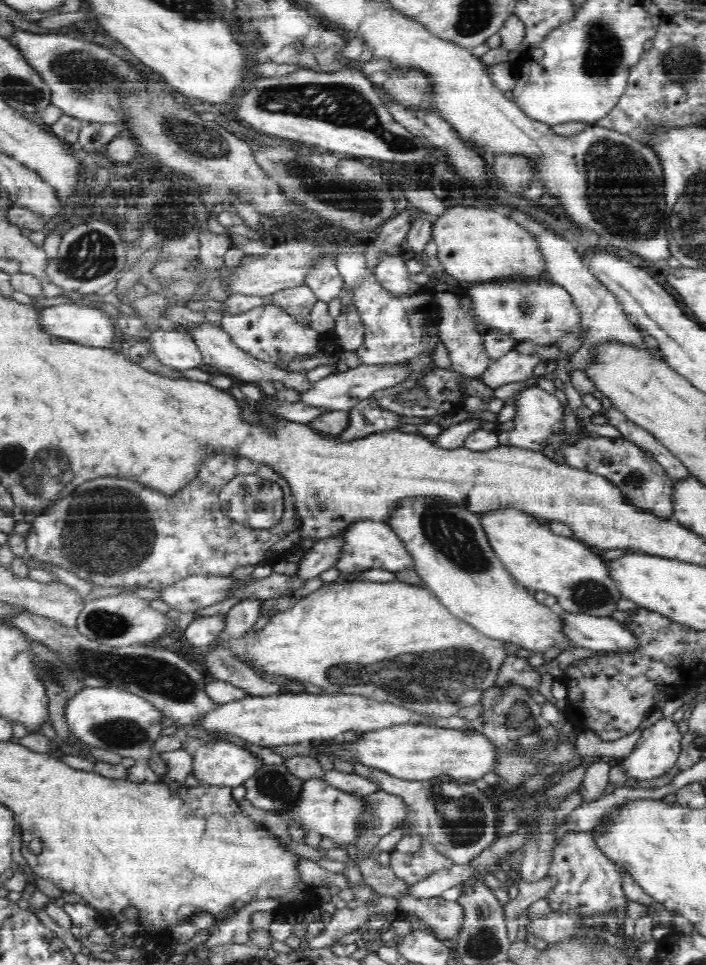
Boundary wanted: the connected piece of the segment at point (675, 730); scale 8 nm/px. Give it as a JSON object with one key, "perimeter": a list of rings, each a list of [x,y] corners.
{"perimeter":[[[679,715],[660,718],[641,734],[632,753],[622,761],[631,777],[652,778],[674,767],[686,731],[678,726],[681,720]]]}

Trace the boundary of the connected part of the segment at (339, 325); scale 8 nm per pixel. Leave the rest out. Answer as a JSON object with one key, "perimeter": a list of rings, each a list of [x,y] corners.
{"perimeter":[[[356,308],[336,317],[333,335],[343,351],[358,351],[365,342],[365,326]]]}

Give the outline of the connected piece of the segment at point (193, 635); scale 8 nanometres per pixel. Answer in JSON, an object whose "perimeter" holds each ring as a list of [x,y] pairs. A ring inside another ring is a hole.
{"perimeter":[[[229,611],[226,614],[214,614],[214,616],[193,619],[183,634],[194,646],[204,646],[204,644],[215,642],[224,635],[228,613]]]}

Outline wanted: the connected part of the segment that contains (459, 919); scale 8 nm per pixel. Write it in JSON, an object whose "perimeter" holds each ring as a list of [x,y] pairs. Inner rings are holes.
{"perimeter":[[[406,895],[399,909],[424,920],[427,928],[443,941],[453,944],[462,932],[465,910],[458,901],[434,898],[416,898]]]}

